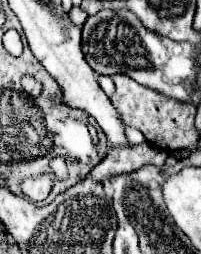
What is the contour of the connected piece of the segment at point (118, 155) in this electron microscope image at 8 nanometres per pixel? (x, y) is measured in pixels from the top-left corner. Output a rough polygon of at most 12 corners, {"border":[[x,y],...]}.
{"border":[[148,141],[118,145],[92,169],[94,181],[164,165],[169,156]]}

